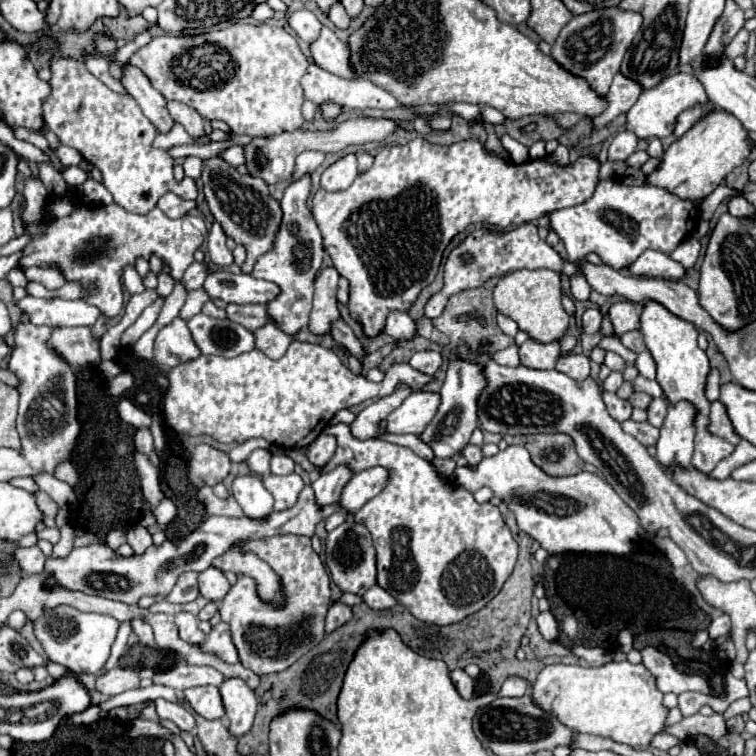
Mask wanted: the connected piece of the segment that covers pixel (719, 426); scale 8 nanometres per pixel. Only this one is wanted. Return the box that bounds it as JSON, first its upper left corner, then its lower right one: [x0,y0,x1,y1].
[709,400,740,446]

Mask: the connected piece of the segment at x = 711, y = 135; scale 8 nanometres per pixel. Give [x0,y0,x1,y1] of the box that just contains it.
[646,110,752,202]

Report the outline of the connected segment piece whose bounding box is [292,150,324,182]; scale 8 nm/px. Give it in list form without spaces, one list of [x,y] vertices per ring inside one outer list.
[[[316,150],[302,152],[302,154],[296,158],[296,166],[294,166],[294,172],[292,172],[292,182],[300,180],[300,178],[306,176],[306,174],[312,174],[322,162],[324,162],[324,154],[322,154],[322,152],[316,152]]]

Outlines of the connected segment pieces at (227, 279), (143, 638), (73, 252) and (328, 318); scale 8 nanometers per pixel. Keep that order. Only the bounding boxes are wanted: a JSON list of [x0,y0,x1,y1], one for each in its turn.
[[202,270,280,304],[132,620,156,648],[18,192,204,318],[310,268,340,336]]

